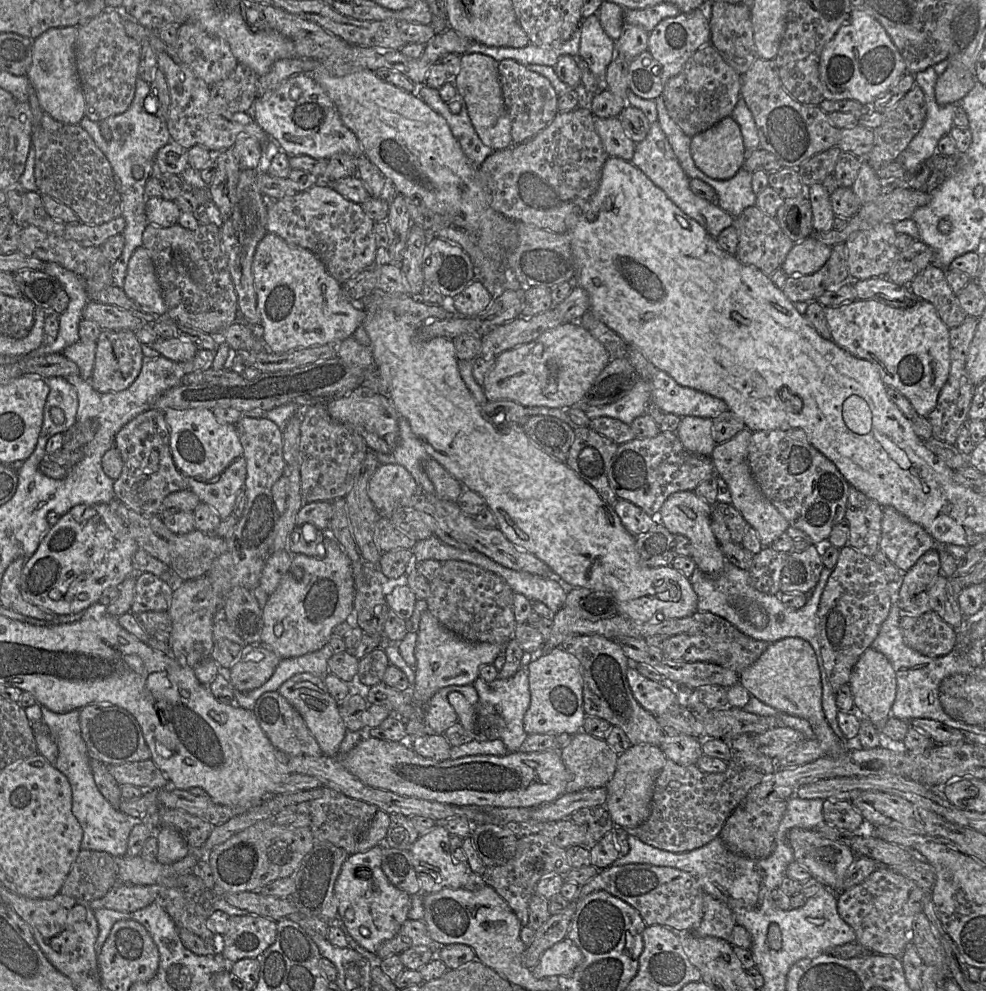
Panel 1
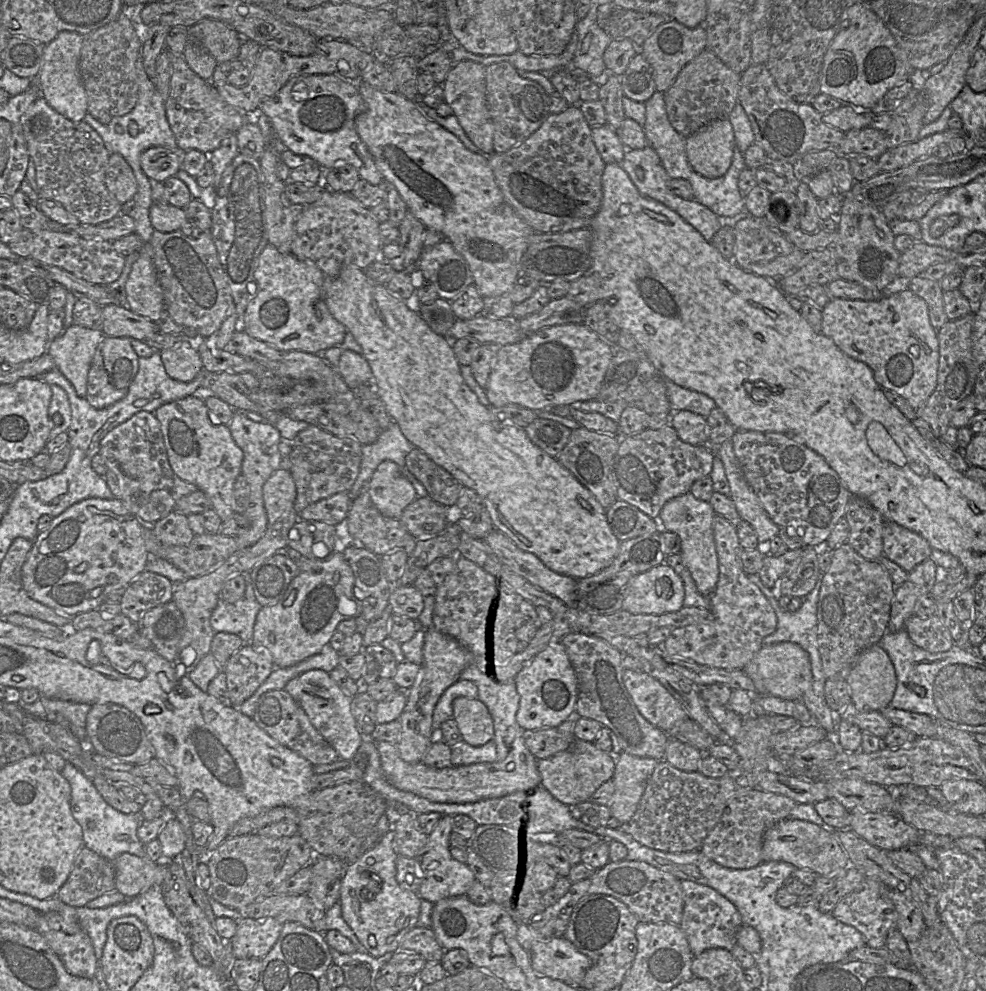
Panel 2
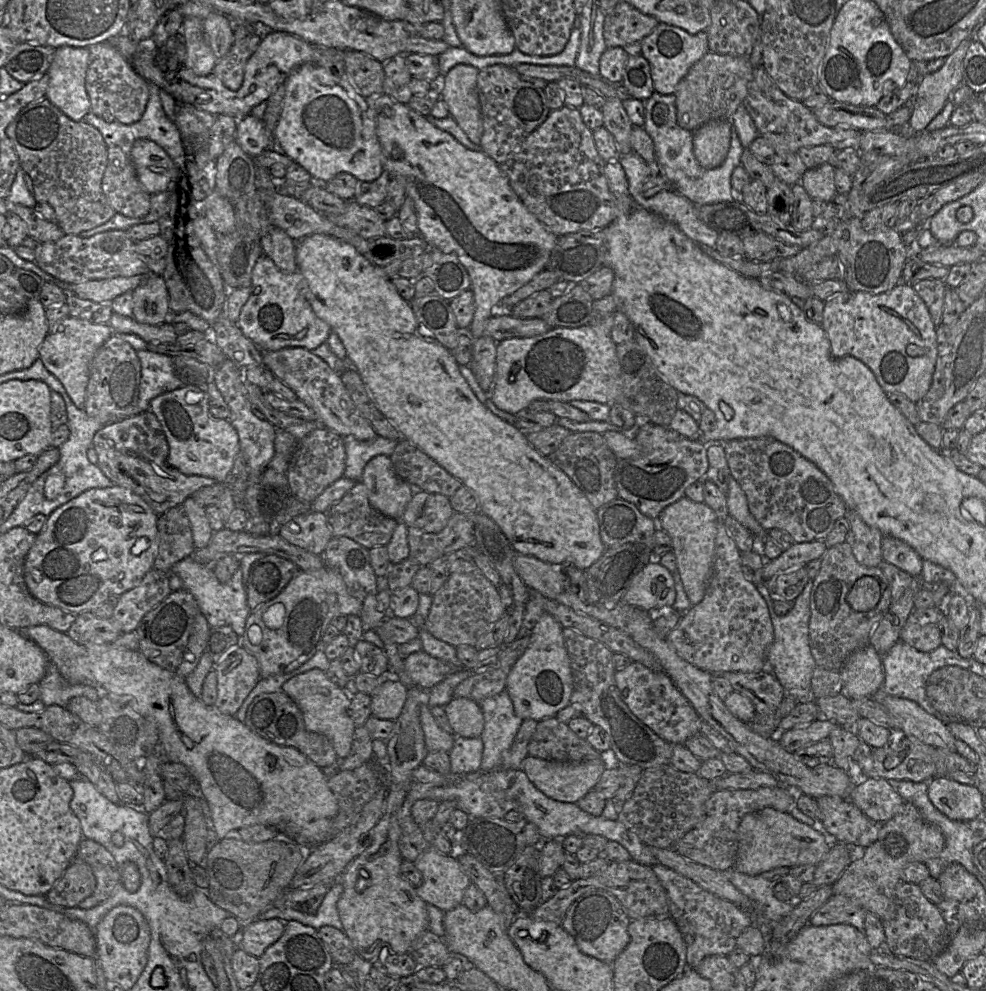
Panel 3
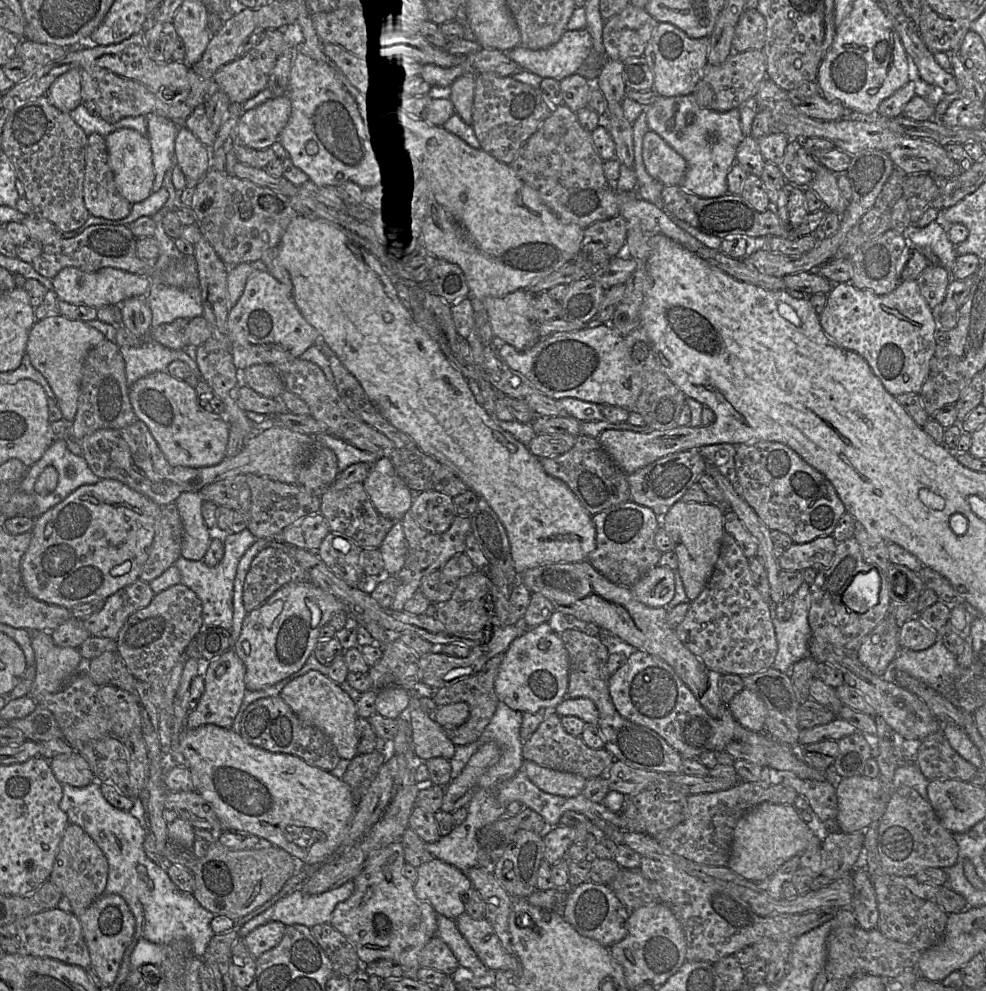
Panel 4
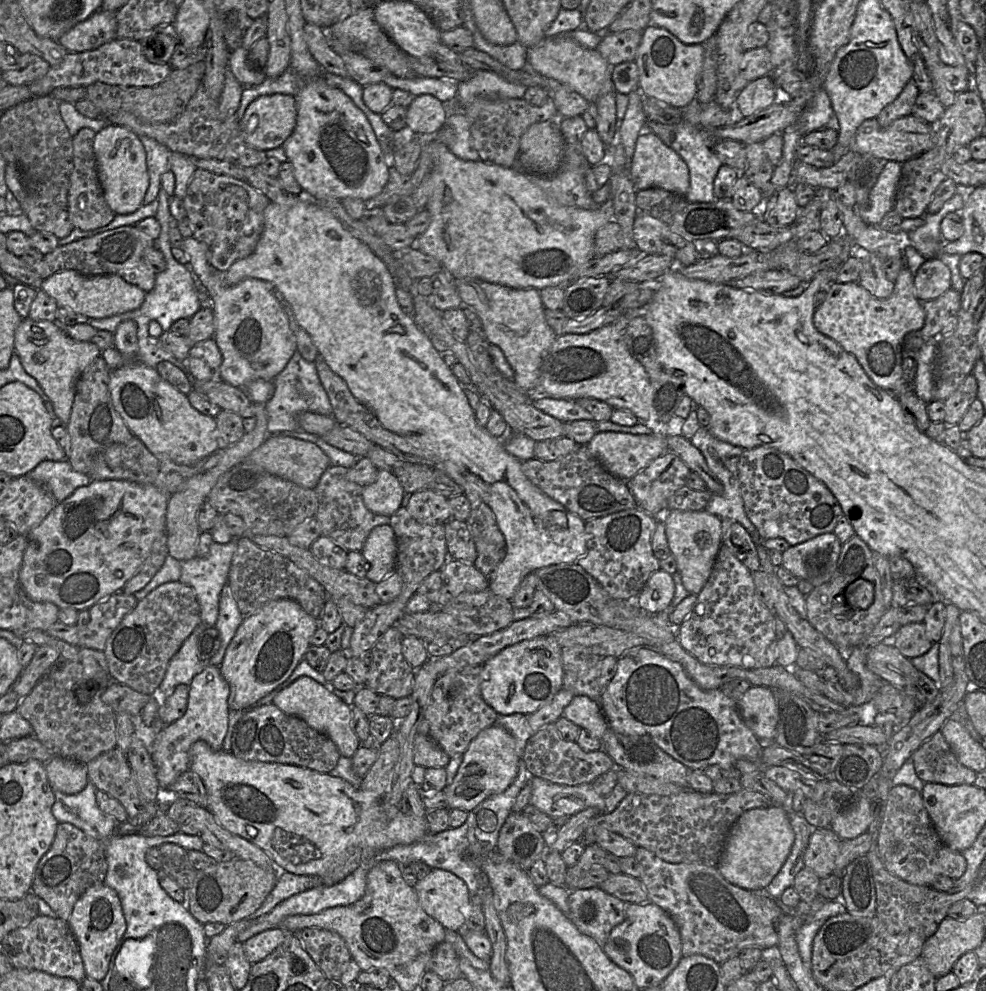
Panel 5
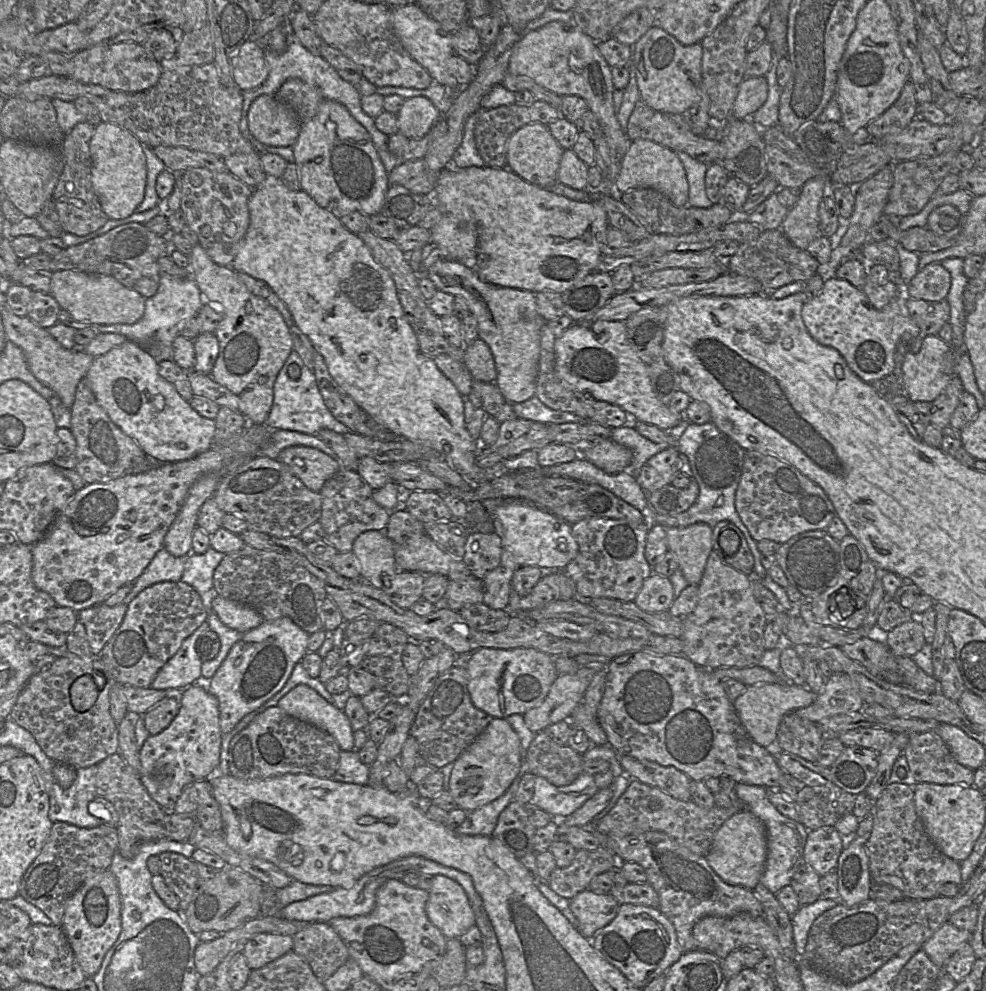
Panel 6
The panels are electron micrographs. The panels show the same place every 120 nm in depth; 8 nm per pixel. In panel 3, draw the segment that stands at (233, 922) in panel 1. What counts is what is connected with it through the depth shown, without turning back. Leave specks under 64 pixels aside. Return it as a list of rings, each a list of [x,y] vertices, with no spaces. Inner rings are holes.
[[[253,919],[243,923],[243,938],[239,948],[248,954],[260,958],[265,950],[277,942],[285,930],[280,919]]]

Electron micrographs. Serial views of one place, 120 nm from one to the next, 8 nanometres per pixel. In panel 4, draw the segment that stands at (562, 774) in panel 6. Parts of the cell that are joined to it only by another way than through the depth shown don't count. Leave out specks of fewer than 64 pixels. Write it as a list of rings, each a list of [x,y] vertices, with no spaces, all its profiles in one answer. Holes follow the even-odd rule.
[[[553,713],[549,715],[524,743],[522,755],[524,760],[532,761],[539,766],[560,772],[577,774],[585,779],[603,776],[614,763],[614,756],[605,748],[588,747],[580,737],[567,733],[561,724],[560,717]]]

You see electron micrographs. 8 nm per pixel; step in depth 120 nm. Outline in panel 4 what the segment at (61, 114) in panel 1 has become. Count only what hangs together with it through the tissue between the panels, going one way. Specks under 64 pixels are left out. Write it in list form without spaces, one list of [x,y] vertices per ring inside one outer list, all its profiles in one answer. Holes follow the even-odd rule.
[[[73,68],[60,75],[45,95],[58,110],[70,113],[82,103],[81,70]]]

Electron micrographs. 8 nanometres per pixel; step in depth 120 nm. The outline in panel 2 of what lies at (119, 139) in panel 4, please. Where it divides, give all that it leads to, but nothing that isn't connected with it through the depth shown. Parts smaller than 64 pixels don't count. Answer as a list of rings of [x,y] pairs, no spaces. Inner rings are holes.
[[[151,147],[140,156],[143,172],[150,180],[164,182],[181,169],[182,157],[165,147]]]

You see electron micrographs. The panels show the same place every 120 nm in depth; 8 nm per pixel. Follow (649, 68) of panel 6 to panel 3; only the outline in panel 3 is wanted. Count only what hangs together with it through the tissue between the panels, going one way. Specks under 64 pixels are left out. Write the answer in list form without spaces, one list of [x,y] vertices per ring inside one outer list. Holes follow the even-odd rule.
[[[660,23],[642,42],[641,54],[649,62],[654,90],[663,95],[675,94],[678,84],[692,66],[709,52],[706,31],[691,35],[682,28]]]

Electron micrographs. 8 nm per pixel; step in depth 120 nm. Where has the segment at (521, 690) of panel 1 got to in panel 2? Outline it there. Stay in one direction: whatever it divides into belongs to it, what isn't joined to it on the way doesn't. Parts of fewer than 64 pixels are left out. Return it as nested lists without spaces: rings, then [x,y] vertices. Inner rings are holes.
[[[468,665],[460,674],[460,679],[465,679],[472,681],[477,689],[478,689],[478,695],[477,699],[480,700],[488,709],[492,720],[493,720],[493,725],[494,725],[494,737],[493,737],[493,742],[496,744],[496,750],[497,750],[497,761],[502,761],[504,760],[507,755],[510,752],[511,746],[514,742],[514,740],[517,737],[524,737],[524,731],[529,731],[529,730],[523,730],[523,728],[518,724],[516,716],[517,712],[519,709],[519,703],[520,703],[520,696],[517,692],[516,684],[515,681],[512,682],[504,682],[498,679],[495,675],[494,672],[490,672],[488,674],[482,674],[475,670],[472,666]]]

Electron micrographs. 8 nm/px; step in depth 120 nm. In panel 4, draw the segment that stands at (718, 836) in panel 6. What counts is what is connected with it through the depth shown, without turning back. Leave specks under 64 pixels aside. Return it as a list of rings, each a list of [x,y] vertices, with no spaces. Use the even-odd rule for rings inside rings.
[[[762,802],[739,819],[727,866],[739,876],[759,882],[775,873],[792,857],[801,855],[808,847],[820,846],[822,841],[800,817],[794,805]]]

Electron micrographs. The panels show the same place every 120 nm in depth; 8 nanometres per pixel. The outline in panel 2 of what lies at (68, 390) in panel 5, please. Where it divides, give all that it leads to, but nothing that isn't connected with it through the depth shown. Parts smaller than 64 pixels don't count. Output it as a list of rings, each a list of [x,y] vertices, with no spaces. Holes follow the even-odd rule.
[[[73,324],[48,344],[47,353],[53,358],[55,368],[72,383],[80,397],[87,393],[89,369],[103,336],[101,330]]]

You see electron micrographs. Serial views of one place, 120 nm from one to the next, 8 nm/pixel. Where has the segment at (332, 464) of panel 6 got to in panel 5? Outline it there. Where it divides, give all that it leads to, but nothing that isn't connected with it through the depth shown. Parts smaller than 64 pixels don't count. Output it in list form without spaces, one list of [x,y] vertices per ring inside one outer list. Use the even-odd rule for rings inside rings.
[[[271,434],[245,459],[261,466],[267,472],[296,484],[314,489],[323,473],[331,465],[330,458],[315,443],[287,436]]]

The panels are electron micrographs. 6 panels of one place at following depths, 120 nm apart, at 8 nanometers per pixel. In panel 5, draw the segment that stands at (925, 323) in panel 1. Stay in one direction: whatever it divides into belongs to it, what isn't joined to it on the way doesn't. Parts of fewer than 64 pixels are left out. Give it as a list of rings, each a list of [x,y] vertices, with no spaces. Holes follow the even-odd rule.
[[[904,266],[894,282],[892,294],[886,299],[874,297],[857,282],[832,282],[824,301],[815,308],[813,324],[821,334],[852,354],[876,386],[892,393],[903,375],[904,338],[924,326],[921,303],[914,295],[913,275]]]

